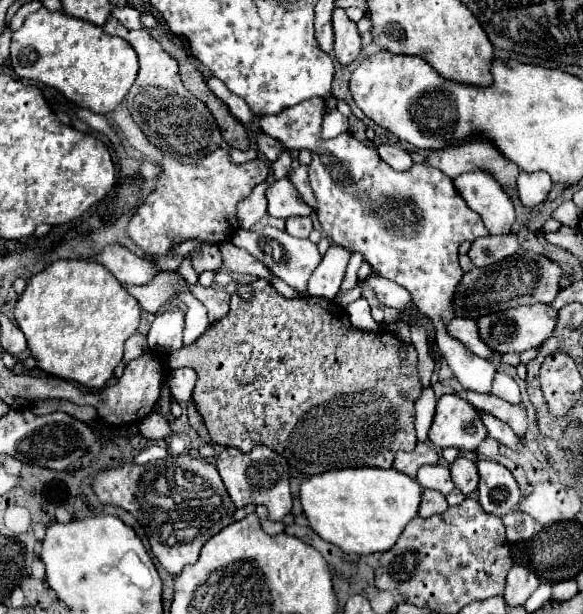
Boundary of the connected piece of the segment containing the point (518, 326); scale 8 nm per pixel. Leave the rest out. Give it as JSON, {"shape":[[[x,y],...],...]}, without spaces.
{"shape":[[[545,303],[505,309],[505,311],[489,313],[477,319],[477,327],[479,327],[479,333],[483,335],[483,341],[501,355],[503,353],[523,353],[527,349],[539,349],[551,337],[555,325],[557,325],[557,311]]]}

